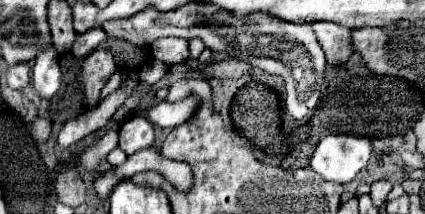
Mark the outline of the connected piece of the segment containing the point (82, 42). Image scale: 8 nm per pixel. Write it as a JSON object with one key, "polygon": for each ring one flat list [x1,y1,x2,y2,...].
{"polygon":[[93,28,93,30,77,36,71,52,73,52,77,58,83,58,83,56,87,56,91,50,95,50,97,44,103,42,105,38,107,38,107,34,103,32,103,28]]}

